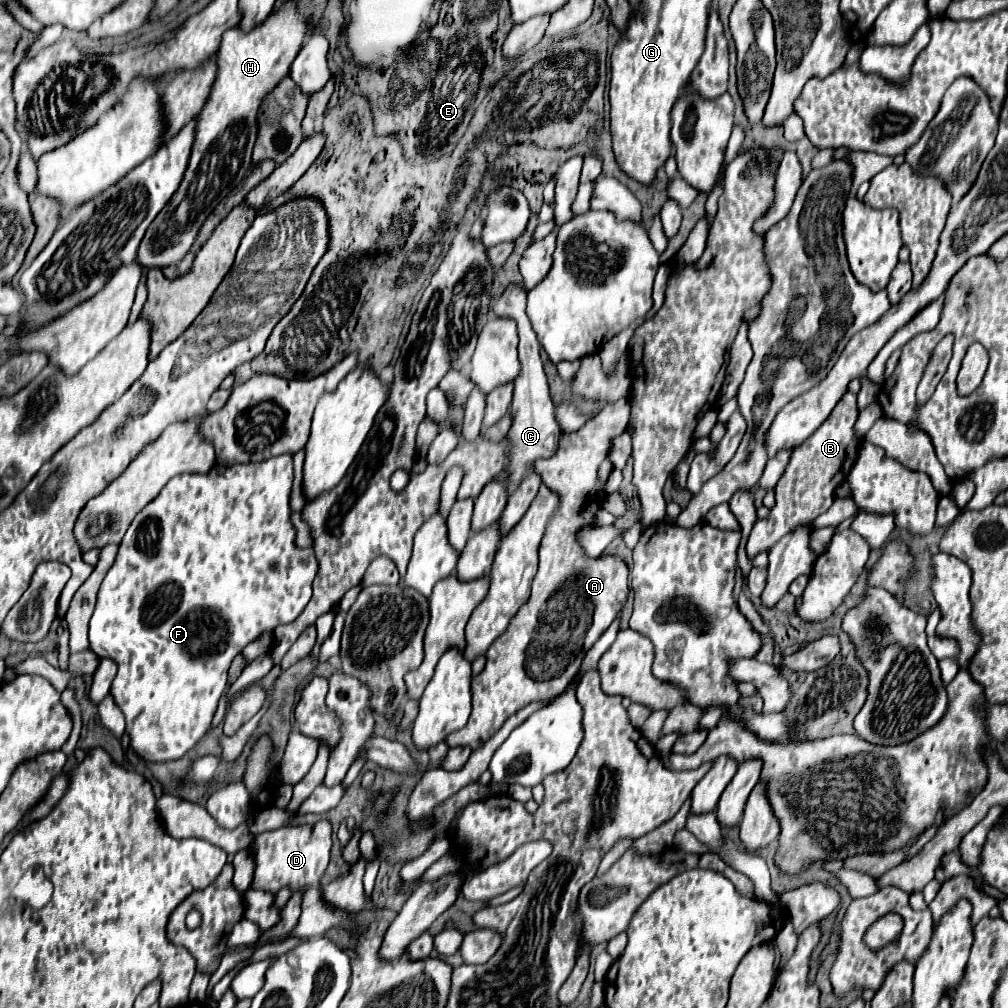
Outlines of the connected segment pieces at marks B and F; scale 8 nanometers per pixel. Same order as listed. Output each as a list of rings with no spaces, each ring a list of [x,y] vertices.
[[[846,393],[840,403],[834,407],[832,415],[828,421],[824,421],[818,431],[814,431],[800,447],[792,451],[790,463],[780,477],[780,483],[774,487],[776,489],[776,505],[770,509],[768,519],[756,519],[746,553],[748,557],[754,557],[760,551],[772,549],[784,535],[792,533],[796,527],[806,525],[814,521],[820,513],[824,513],[832,501],[834,501],[834,491],[840,487],[840,483],[846,481],[848,473],[842,473],[842,467],[850,467],[854,459],[858,457],[858,449],[862,445],[862,439],[854,431],[854,423],[858,419],[858,407],[856,407],[856,395]]]
[[[278,455],[270,457],[268,461],[248,463],[248,465],[214,465],[204,475],[178,475],[172,477],[158,497],[148,503],[128,527],[116,561],[110,567],[108,575],[104,577],[94,615],[90,619],[90,649],[98,657],[110,657],[118,663],[118,673],[112,683],[112,695],[118,697],[118,707],[126,717],[126,735],[130,737],[132,749],[148,761],[170,761],[182,757],[190,751],[202,735],[210,729],[212,717],[216,713],[218,701],[224,693],[230,663],[240,651],[254,639],[258,639],[264,631],[274,631],[280,623],[294,621],[312,597],[312,581],[318,571],[318,561],[312,549],[298,549],[294,545],[294,527],[290,523],[290,487],[292,487],[292,455]]]

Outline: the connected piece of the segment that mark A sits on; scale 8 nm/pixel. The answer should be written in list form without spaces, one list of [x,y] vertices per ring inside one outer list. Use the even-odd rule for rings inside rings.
[[[627,398],[616,401],[613,411],[611,411],[610,405],[606,405],[582,429],[562,435],[556,455],[552,455],[548,459],[540,459],[540,463],[536,463],[536,473],[540,473],[542,481],[552,491],[556,491],[560,495],[560,499],[562,499],[560,509],[548,523],[548,533],[544,535],[542,545],[540,545],[540,569],[532,583],[532,595],[526,601],[526,605],[520,607],[516,617],[510,621],[506,633],[502,633],[500,639],[496,639],[496,643],[492,643],[492,647],[488,649],[484,671],[472,679],[472,691],[474,691],[472,715],[464,729],[456,731],[456,735],[448,735],[450,747],[468,745],[468,747],[476,749],[484,741],[488,741],[510,715],[514,715],[528,703],[534,703],[534,701],[548,703],[554,697],[558,697],[570,683],[572,675],[576,675],[576,669],[580,667],[580,659],[584,657],[584,653],[610,627],[610,623],[614,621],[614,617],[618,615],[618,611],[622,609],[622,605],[628,599],[628,581],[626,581],[628,567],[626,567],[626,563],[620,557],[612,557],[612,555],[590,559],[590,557],[586,557],[584,549],[578,545],[578,541],[574,537],[578,529],[594,525],[594,513],[600,509],[602,499],[604,499],[604,491],[600,489],[600,485],[596,481],[598,465],[606,459],[610,439],[620,435],[626,429],[626,423],[630,418],[630,404]],[[566,651],[580,651],[580,659],[566,659],[568,657]]]

